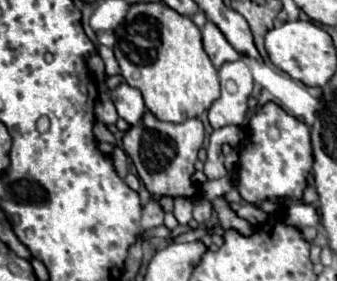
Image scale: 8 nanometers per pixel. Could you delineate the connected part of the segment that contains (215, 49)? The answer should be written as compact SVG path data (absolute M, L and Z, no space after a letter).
M208 22L202 28L202 38L204 38L204 50L216 68L222 68L222 64L234 62L240 58L234 46L226 40L226 36L212 22Z

